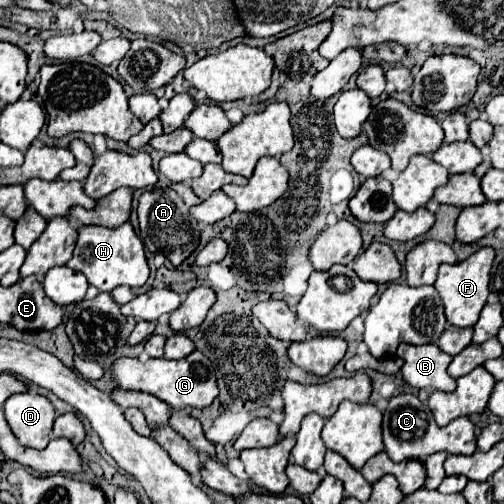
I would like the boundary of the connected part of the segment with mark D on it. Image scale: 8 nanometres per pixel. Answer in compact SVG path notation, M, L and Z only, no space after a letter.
M28 392L10 396L4 404L4 414L22 446L42 450L54 438L54 408L46 396Z

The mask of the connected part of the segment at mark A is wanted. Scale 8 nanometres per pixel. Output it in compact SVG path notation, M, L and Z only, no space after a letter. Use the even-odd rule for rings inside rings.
M170 184L168 188L154 188L140 196L138 202L138 220L140 220L140 238L152 254L164 254L174 268L178 268L200 242L200 228L196 218L190 214L190 208L202 200L192 192L190 184Z

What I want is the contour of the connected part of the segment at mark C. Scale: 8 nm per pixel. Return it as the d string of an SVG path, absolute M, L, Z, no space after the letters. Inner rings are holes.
M398 394L390 398L388 408L384 412L384 422L382 422L382 440L384 440L386 454L394 462L424 460L426 456L436 452L464 454L464 456L470 456L476 452L476 434L470 418L466 416L456 418L448 426L440 428L436 426L430 408L424 402L420 402L414 394Z

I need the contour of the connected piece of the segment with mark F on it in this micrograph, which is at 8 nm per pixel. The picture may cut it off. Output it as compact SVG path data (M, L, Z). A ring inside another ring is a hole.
M480 248L476 254L472 254L464 262L458 262L456 266L440 266L438 280L436 280L434 288L442 296L442 302L446 308L446 318L452 326L466 328L466 326L474 326L478 322L480 310L484 308L488 294L490 294L492 262L494 262L494 250L492 248Z

